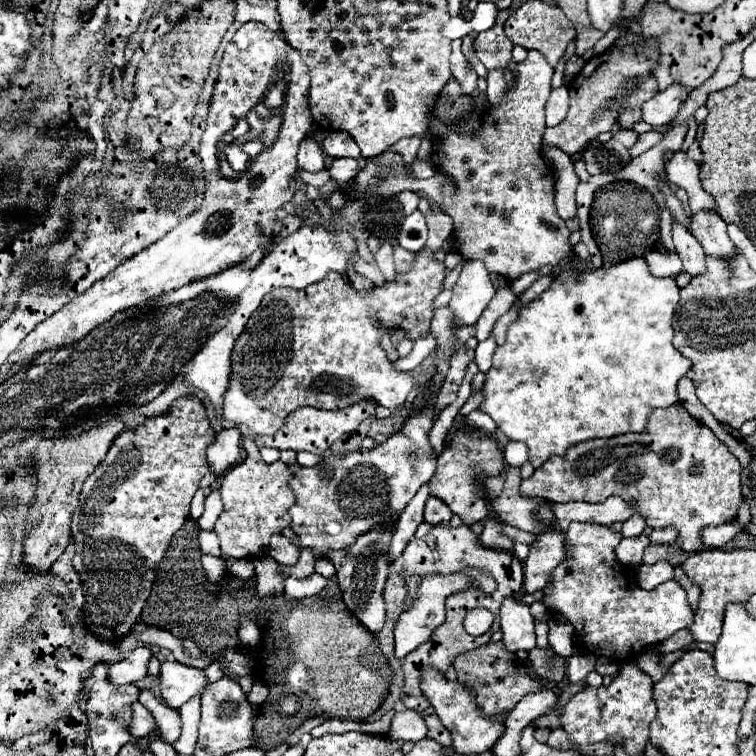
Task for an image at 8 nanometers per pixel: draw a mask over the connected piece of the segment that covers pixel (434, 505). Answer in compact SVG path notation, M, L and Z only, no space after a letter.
M431 496L425 504L425 522L429 524L441 524L441 522L449 522L453 516L451 508L447 508L447 504L443 504L441 500L437 500L435 496Z

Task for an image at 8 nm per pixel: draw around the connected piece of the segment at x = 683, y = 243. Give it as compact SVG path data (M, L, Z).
M673 224L673 242L677 248L677 256L683 260L685 272L691 276L699 276L707 272L705 268L705 258L707 254L703 252L703 246L695 240L695 236L683 228L681 224Z

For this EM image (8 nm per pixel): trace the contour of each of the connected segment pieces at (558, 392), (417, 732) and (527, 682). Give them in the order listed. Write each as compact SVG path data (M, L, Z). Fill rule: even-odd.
M629 258L621 264L615 264L611 268L599 268L599 270L585 270L581 272L581 282L573 280L573 268L567 268L569 264L561 264L557 278L553 284L533 302L529 302L525 308L521 308L519 318L509 326L507 332L507 342L499 346L493 354L493 366L485 374L483 382L483 402L479 404L479 410L489 414L497 428L515 442L523 442L529 448L529 462L533 468L539 468L547 458L551 456L565 456L569 448L575 444L595 440L595 438L613 438L619 434L629 434L629 432L643 432L647 428L647 418L655 408L669 408L669 404L677 404L677 384L681 378L687 376L687 370L691 368L691 362L677 352L673 346L673 316L675 316L675 306L679 302L679 286L675 278L657 278L649 272L647 262L643 258Z
M399 710L387 734L389 740L411 740L411 742L417 742L423 736L425 736L425 722L417 712L411 710Z
M489 642L457 656L453 668L457 670L459 682L475 692L475 700L487 716L497 716L501 710L511 710L525 694L541 688L541 684L529 674L523 660L519 660L517 654L507 652L507 648L503 648L503 642Z

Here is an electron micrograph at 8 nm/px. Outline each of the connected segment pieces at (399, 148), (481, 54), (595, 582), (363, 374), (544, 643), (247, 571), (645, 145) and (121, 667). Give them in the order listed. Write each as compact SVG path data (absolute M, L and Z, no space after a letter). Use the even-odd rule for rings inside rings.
M417 136L403 138L397 144L393 144L391 150L403 154L403 160L407 160L407 162L415 162L415 150L419 148L419 142L421 142L421 138L417 138Z
M501 24L481 32L473 42L475 56L483 62L487 70L503 70L511 62L511 38L505 34Z
M573 522L565 532L565 540L573 546L575 554L573 558L567 558L553 572L551 584L543 590L545 594L543 604L549 608L549 612L561 612L569 618L569 622L575 626L579 642L583 640L585 644L583 650L595 656L607 656L617 664L621 660L637 658L645 650L645 646L659 644L669 636L673 636L677 630L689 628L693 620L693 610L687 604L685 590L679 584L675 584L675 580L663 582L653 590L639 588L639 584L633 578L633 572L625 572L625 568L615 558L615 546L617 546L617 540L621 538L623 538L621 532L611 532L609 526Z
M421 248L409 272L397 274L395 282L387 282L381 288L377 286L371 292L357 292L353 286L343 286L347 280L337 272L331 272L325 280L303 290L277 288L269 292L245 324L239 340L235 340L231 352L231 384L227 394L223 394L223 418L237 426L245 424L255 434L275 434L287 414L299 406L337 410L359 400L371 400L385 408L403 406L413 388L413 376L397 372L387 360L379 346L379 326L387 330L401 326L413 340L423 336L431 326L431 302L441 292L443 280L445 266L437 264L427 248Z
M546 622L535 623L537 647L544 649L549 647L548 633L549 633L548 623Z
M223 556L223 560L227 562L227 568L231 570L231 574L237 576L237 578L241 578L241 580L245 580L245 578L249 578L249 576L255 574L253 572L255 568L253 568L251 560L231 560L231 558L225 558L225 556Z
M651 130L651 132L647 132L647 134L641 134L641 136L639 136L639 144L635 144L635 146L631 148L633 158L639 156L639 154L643 154L643 152L647 152L647 150L649 150L651 146L655 146L657 140L661 140L661 138L663 138L663 134L657 132L657 130Z
M147 646L135 648L125 660L119 660L111 666L109 676L113 684L133 684L147 676L147 666L151 658L151 650Z

